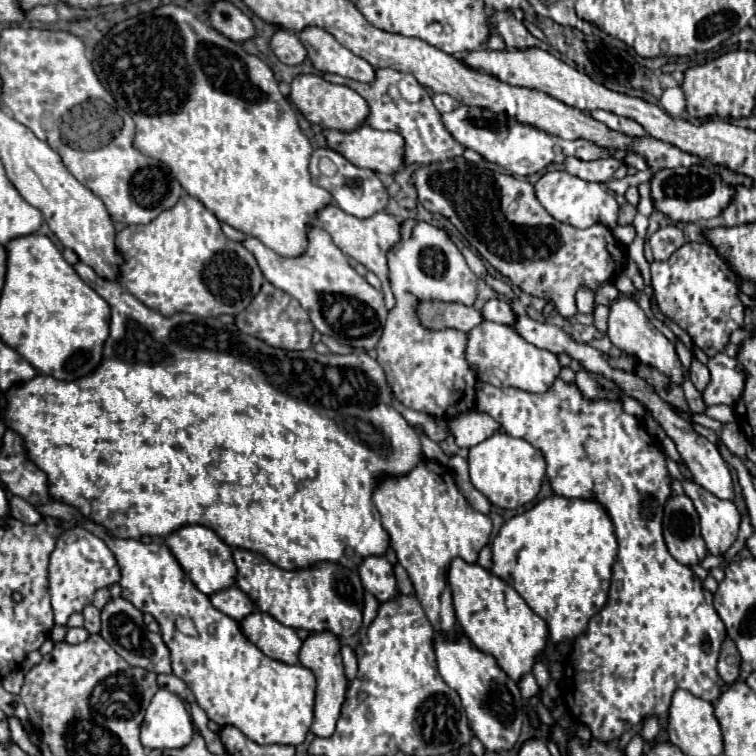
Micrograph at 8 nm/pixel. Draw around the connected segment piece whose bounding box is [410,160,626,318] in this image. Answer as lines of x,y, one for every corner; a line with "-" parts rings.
432,162
428,166
422,166
414,170
410,182
418,190
418,200
420,204
434,214
442,214
448,218
458,232
470,242
472,248
478,250
478,254
488,260
504,278
508,278
514,286
518,286
522,292
532,294
532,296
550,296
560,312
560,316
570,318
576,314
576,302
574,294
580,286
590,286
596,290
602,286
602,282
614,282
616,276
620,274
624,262
626,262
626,248
616,242
612,246
608,242
608,228
598,224
590,228
574,228
568,224
562,224
554,220
546,208
538,202
534,194
534,186
528,180
520,180
508,174
498,174
490,168
476,166
470,162

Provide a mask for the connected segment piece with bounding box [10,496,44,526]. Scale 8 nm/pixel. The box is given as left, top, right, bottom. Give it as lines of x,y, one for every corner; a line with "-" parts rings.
12,496
10,498
10,512
12,512
12,516
16,520
20,520
24,524
32,524
32,526
38,524
44,518
32,504
28,504
26,500
22,500
18,496

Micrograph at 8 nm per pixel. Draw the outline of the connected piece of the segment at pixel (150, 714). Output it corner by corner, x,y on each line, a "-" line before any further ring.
158,690
142,722
142,746
150,750
184,748
192,736
194,724
182,698
168,690

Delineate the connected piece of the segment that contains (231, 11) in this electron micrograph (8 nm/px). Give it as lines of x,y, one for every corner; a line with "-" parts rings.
216,2
210,8
210,20
212,20
214,28
220,34
228,36
230,40
242,42
242,40
254,36
252,20
230,2

